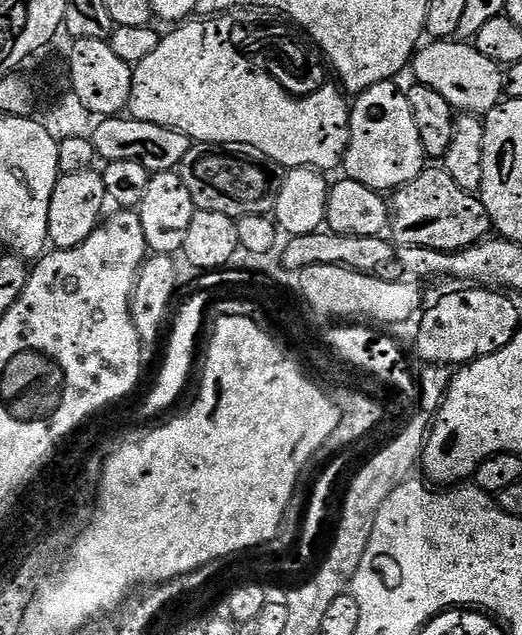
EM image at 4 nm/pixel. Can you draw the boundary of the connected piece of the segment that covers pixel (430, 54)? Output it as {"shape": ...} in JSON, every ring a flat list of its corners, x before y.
{"shape":[[466,40,427,41,412,59,413,70,413,81,417,85,440,92,440,96,444,96,444,100,448,100,448,104,458,112,484,116,504,98,506,80,503,67,488,60,488,56,483,56]]}

